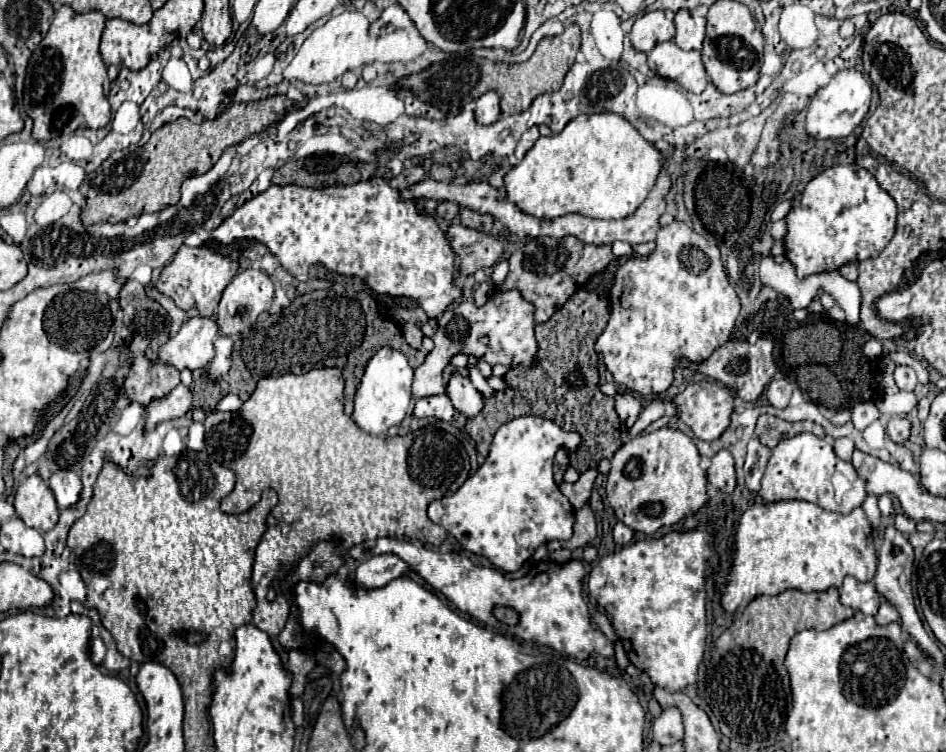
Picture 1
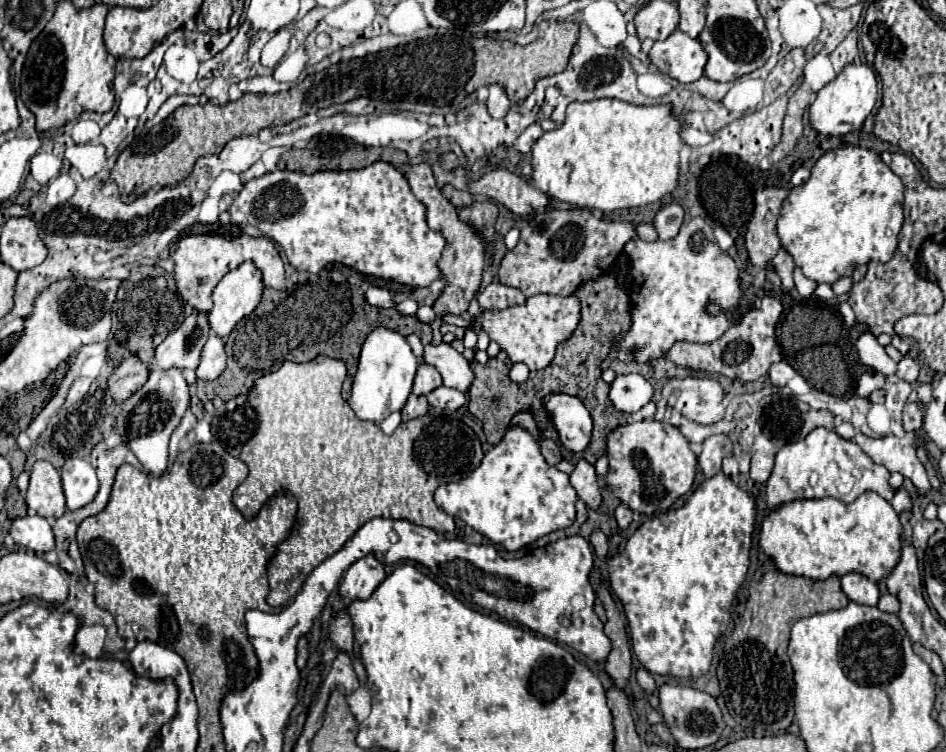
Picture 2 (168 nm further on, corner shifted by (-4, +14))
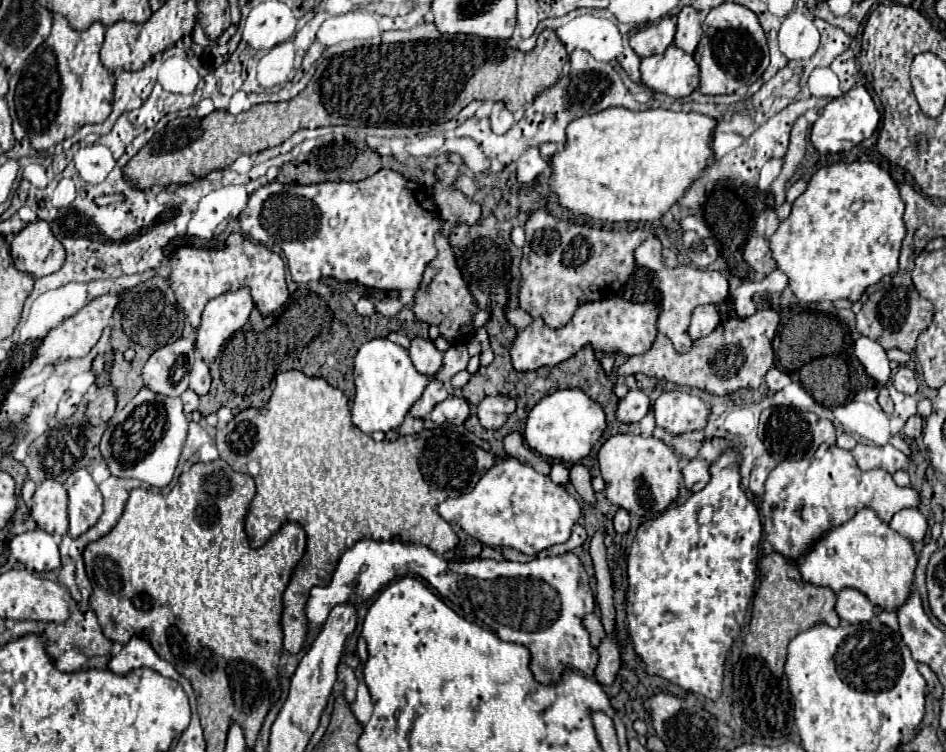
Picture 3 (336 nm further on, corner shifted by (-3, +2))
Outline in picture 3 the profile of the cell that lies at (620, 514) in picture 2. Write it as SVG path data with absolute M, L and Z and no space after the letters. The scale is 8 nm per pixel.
M618 510L616 516L614 516L614 530L618 534L626 534L630 528L630 514L624 512L624 510Z

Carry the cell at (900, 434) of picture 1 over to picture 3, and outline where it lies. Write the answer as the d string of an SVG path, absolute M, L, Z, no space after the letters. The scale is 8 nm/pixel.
M918 414L908 418L908 422L906 422L906 426L904 426L904 434L906 434L908 438L914 438L914 440L922 436L922 418L920 418Z

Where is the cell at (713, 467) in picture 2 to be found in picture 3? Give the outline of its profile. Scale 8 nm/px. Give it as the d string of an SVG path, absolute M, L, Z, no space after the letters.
M694 458L688 462L688 466L682 468L682 476L684 476L684 486L692 492L698 492L710 482L710 462Z

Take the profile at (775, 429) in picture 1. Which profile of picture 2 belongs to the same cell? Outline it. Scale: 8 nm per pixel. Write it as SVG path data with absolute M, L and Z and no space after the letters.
M771 394L761 400L761 408L763 434L777 448L803 440L813 428L819 426L833 430L833 414L829 410L813 410L805 402L795 398Z

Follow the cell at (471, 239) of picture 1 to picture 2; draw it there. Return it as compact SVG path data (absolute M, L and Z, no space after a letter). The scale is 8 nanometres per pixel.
M427 162L421 164L405 164L401 168L401 172L405 174L413 194L417 196L417 200L421 200L427 206L427 222L429 228L443 234L445 238L445 250L441 254L439 260L439 270L445 278L445 288L441 292L441 296L435 300L433 310L437 316L445 316L445 314L465 314L469 308L469 302L475 298L475 294L479 292L481 286L481 270L483 270L483 262L485 262L485 244L479 238L479 234L465 222L459 220L457 210L453 204L449 204L449 200L445 200L445 196L441 194L441 190L435 184L431 166Z

